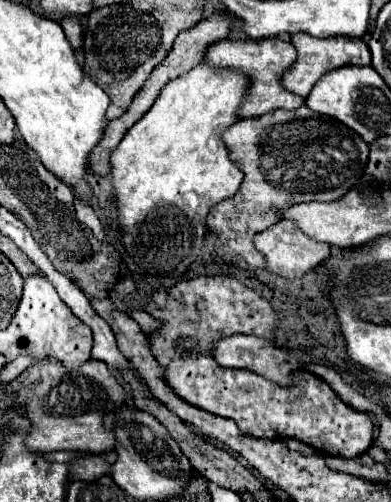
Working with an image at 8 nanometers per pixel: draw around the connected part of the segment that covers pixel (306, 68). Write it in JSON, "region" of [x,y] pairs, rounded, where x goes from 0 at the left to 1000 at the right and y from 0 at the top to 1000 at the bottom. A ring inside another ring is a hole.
{"region":[[[754,68],[744,76],[744,84],[760,96],[760,124],[744,131],[744,139],[734,139],[734,147],[724,147],[719,167],[724,175],[734,175],[749,187],[765,187],[775,195],[785,195],[785,187],[795,183],[795,175],[811,167],[811,159],[872,131],[939,131],[949,127],[949,104],[944,92],[934,88],[934,80],[918,76],[795,76],[790,68]]]}

